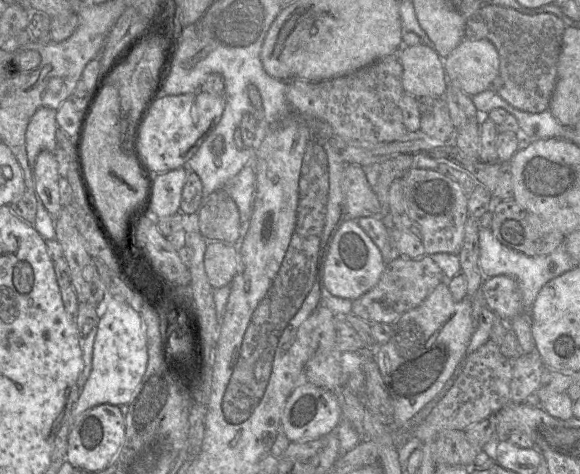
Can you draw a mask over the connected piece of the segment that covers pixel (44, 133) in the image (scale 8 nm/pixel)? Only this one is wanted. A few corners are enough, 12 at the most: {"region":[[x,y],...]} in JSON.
{"region":[[39,108],[25,136],[33,167],[38,154],[56,149],[56,111]]}

